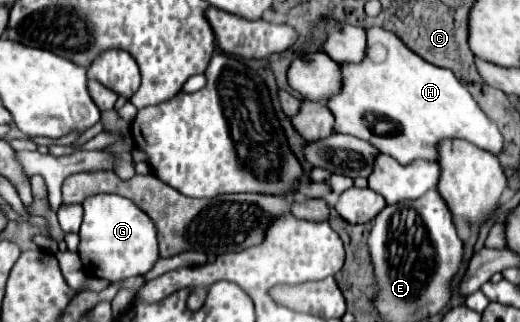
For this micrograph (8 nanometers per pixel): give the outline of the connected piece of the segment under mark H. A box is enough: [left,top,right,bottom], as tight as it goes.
[328,28,504,164]

